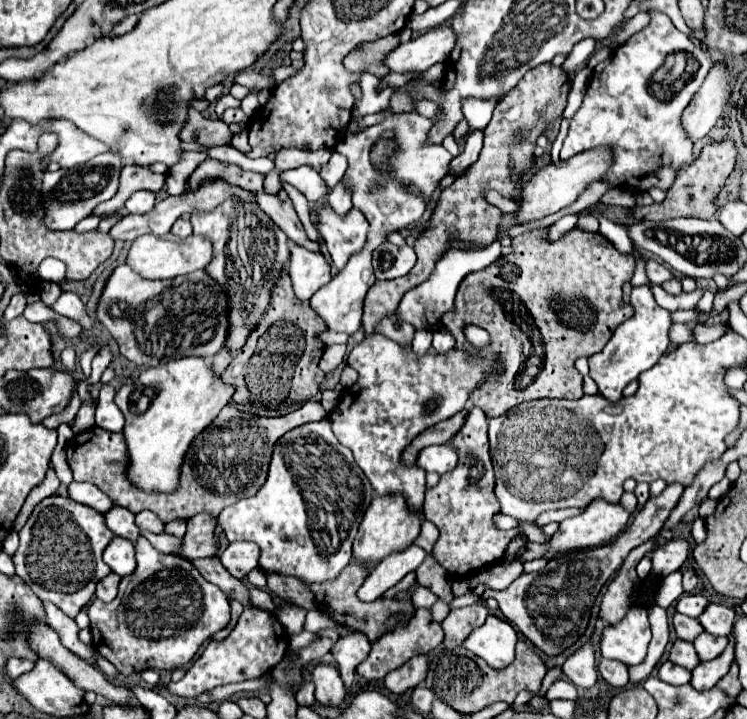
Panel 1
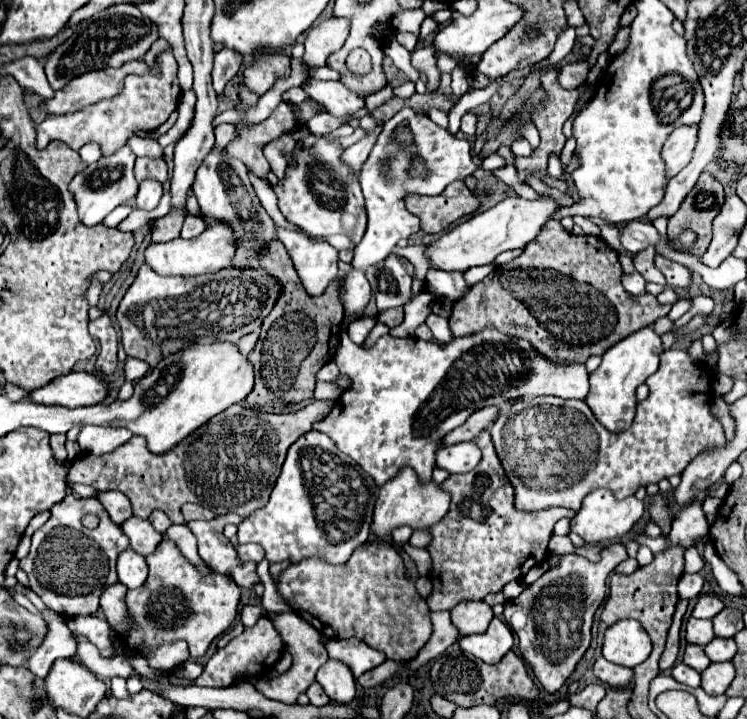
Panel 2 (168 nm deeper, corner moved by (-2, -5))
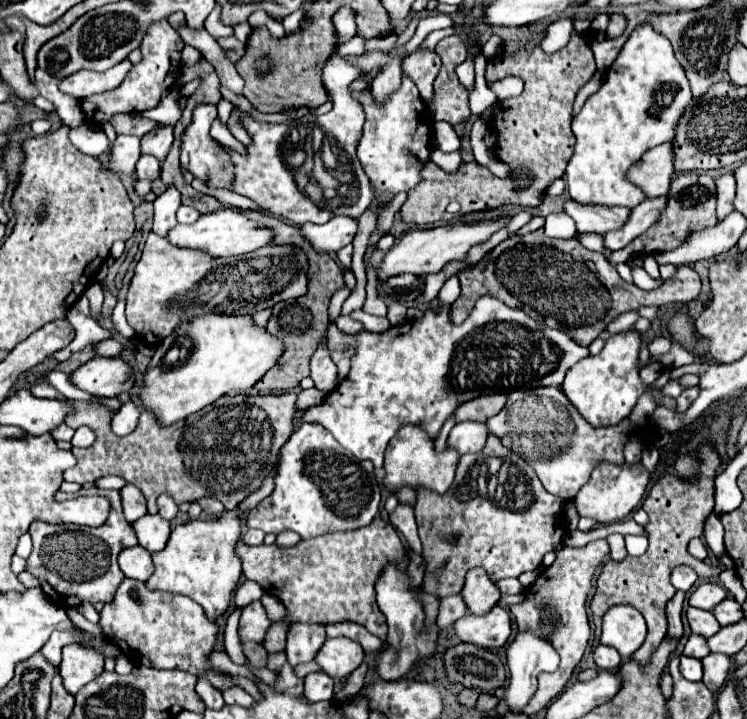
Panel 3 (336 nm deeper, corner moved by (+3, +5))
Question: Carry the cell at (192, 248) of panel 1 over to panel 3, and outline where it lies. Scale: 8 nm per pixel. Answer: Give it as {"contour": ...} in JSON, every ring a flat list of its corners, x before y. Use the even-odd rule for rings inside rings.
{"contour":[[218,210,212,214,204,214,198,218,196,224,190,226,174,226,168,232,168,242,178,246,178,248,190,248,190,250,202,250,204,254,210,254,214,258,222,258,222,256,238,256,238,254,246,254,252,252,256,248,262,248,270,242,272,232,258,226,256,222,250,222,248,218,244,218,242,214,238,214,236,210]]}

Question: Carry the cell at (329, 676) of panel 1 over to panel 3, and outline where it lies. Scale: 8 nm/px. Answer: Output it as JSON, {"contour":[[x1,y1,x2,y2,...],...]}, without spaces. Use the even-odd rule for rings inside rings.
{"contour":[[346,638,326,640,320,652,316,654,316,664,322,668,322,672,336,680,344,680,346,676,350,676,352,670,358,668,362,660,364,660,362,646]]}

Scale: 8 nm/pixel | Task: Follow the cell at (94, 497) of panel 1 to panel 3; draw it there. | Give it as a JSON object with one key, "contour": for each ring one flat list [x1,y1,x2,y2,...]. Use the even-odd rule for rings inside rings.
{"contour":[[134,484,122,486,120,496,122,496,122,512,128,522,134,522,146,514,146,500]]}

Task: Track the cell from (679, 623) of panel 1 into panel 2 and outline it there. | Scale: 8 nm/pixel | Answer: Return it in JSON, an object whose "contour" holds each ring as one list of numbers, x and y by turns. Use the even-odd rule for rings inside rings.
{"contour":[[689,618,689,622,687,622,687,642,689,644,707,646,713,638,715,638,715,632,713,632,711,620]]}

